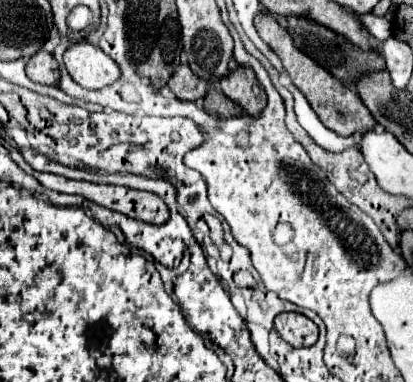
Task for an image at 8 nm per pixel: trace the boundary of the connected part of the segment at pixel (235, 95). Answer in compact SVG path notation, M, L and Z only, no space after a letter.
M238 67L230 75L222 77L220 85L222 93L238 103L244 113L248 113L250 117L262 115L262 109L266 107L266 93L250 69Z

